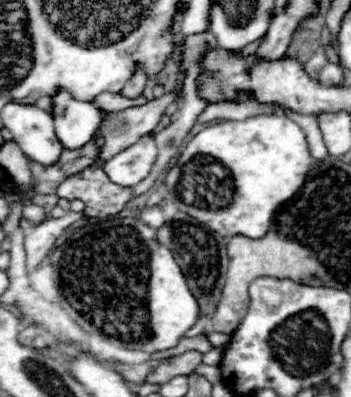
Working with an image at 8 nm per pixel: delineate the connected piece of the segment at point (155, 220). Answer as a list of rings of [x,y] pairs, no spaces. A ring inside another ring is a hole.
[[[159,206],[145,208],[145,210],[141,212],[141,220],[143,220],[147,226],[151,226],[151,228],[161,228],[161,226],[165,224],[165,216],[163,216],[163,212],[161,212]]]

